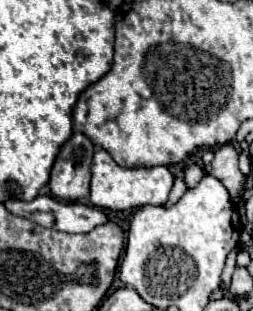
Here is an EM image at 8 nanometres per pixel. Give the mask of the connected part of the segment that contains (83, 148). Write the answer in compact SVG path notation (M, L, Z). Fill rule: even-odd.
M75 132L61 148L49 178L51 194L61 202L77 202L89 196L93 142Z

